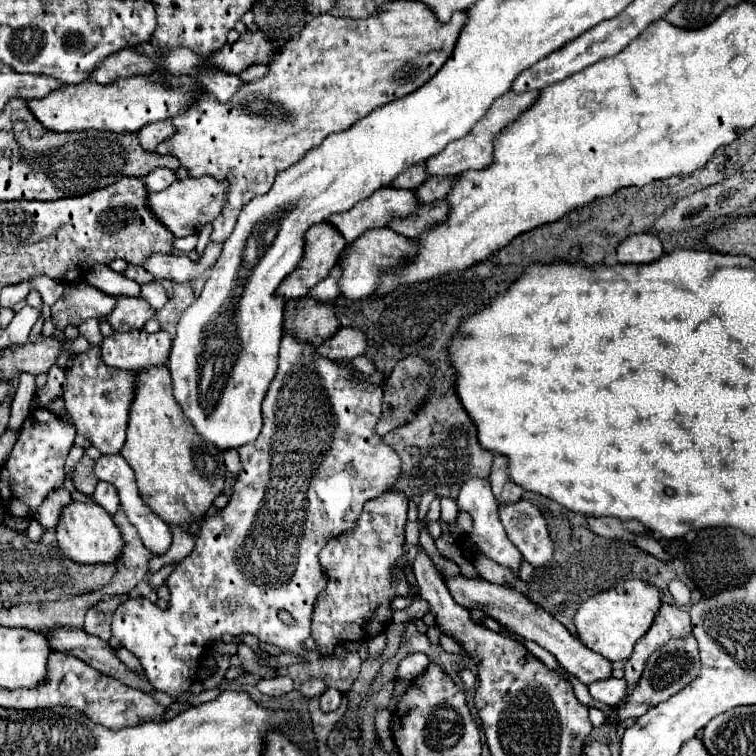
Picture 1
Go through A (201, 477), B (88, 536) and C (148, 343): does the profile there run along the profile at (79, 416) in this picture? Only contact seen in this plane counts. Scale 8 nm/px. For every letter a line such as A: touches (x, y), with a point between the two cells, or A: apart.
A: touches (129, 412)
B: apart
C: touches (113, 366)

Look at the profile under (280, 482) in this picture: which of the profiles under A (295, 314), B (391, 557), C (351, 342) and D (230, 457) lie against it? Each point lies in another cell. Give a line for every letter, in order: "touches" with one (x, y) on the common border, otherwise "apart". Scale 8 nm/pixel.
A: touches (300, 338)
B: touches (321, 562)
C: touches (325, 355)
D: touches (241, 463)

